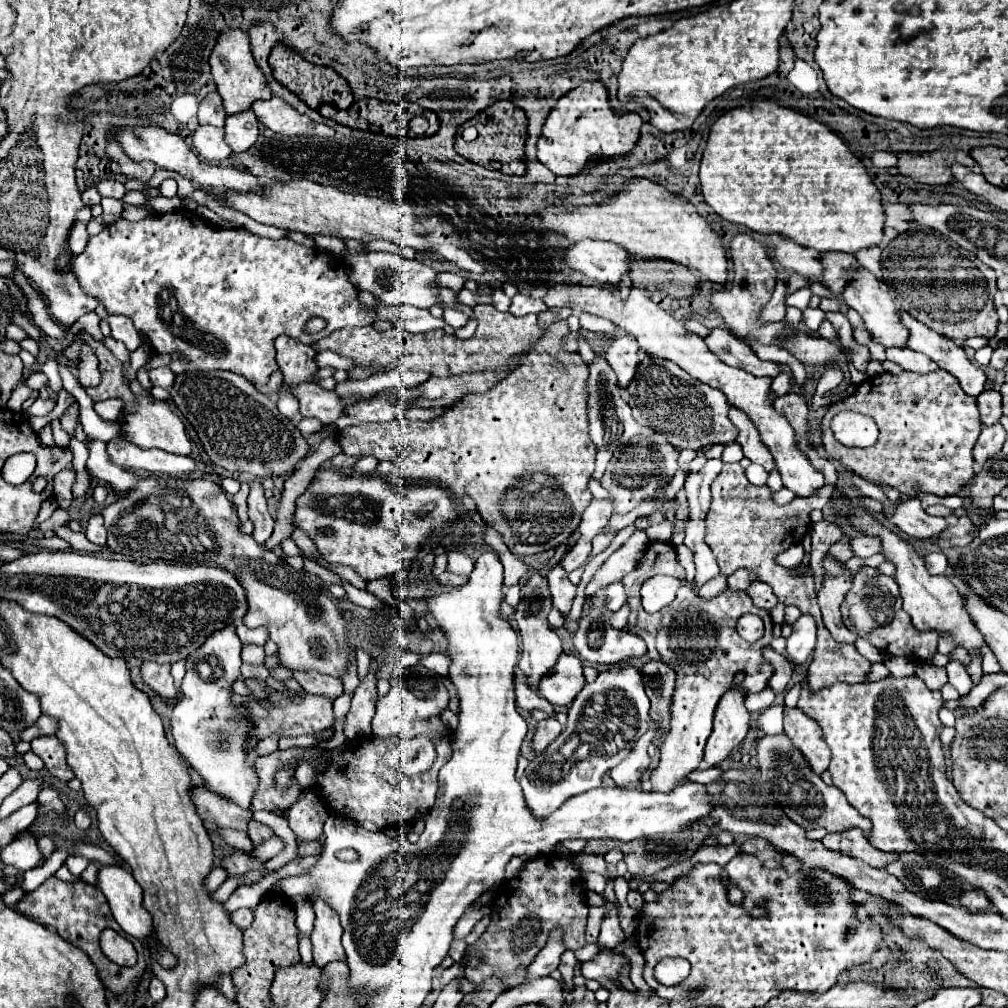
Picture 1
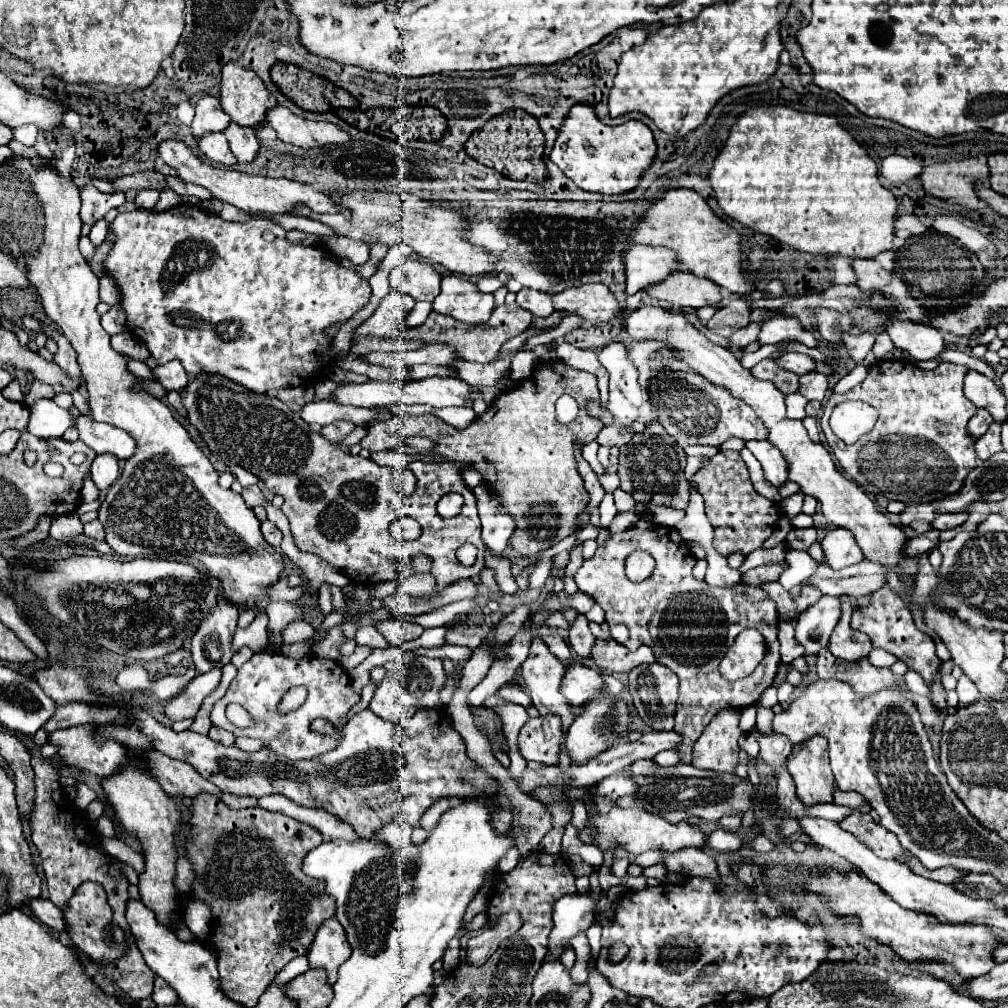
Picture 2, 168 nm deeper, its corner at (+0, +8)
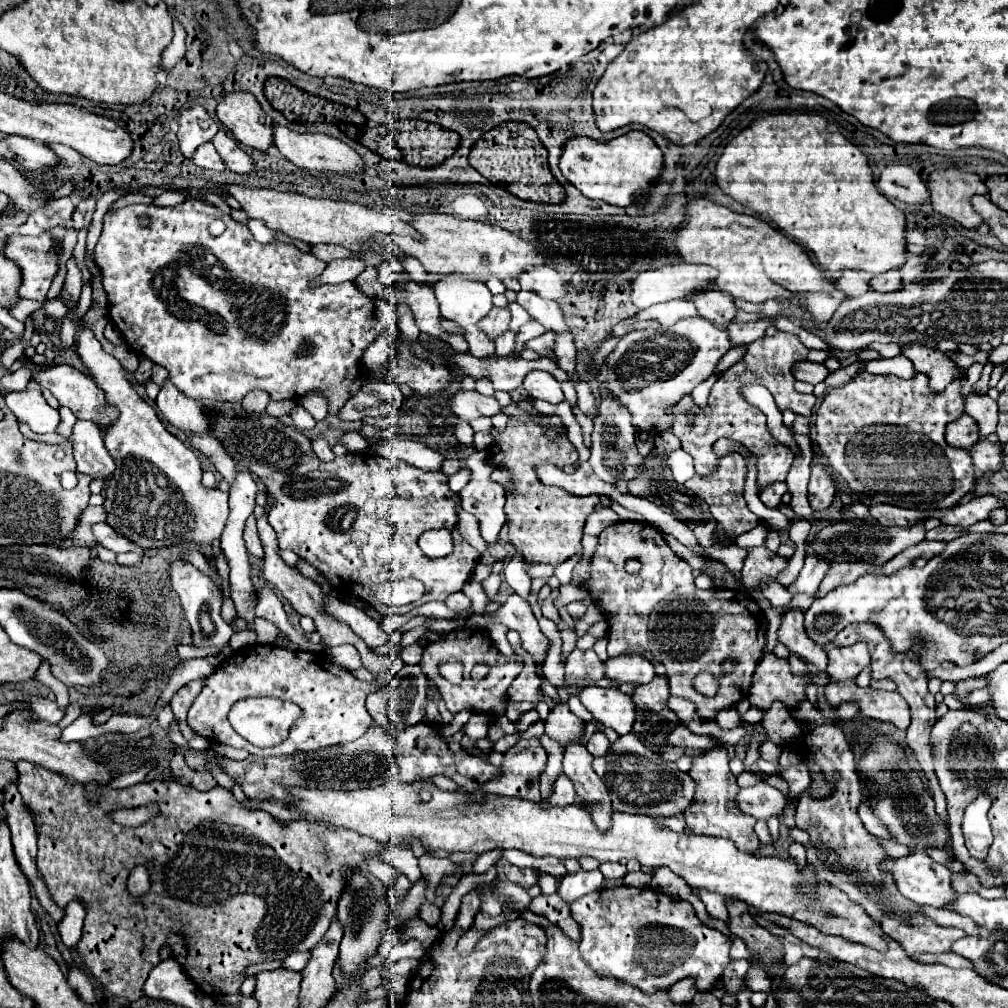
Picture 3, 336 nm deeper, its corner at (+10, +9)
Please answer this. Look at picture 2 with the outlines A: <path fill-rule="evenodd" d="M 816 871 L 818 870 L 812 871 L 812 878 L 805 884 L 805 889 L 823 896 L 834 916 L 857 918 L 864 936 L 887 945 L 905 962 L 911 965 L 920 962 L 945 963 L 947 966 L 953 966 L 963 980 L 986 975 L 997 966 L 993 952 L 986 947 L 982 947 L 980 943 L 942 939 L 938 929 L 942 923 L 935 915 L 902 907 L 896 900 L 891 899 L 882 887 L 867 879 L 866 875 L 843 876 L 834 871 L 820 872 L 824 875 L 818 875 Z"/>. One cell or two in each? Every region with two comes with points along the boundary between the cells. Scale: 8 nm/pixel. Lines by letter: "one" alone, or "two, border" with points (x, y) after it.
A: one

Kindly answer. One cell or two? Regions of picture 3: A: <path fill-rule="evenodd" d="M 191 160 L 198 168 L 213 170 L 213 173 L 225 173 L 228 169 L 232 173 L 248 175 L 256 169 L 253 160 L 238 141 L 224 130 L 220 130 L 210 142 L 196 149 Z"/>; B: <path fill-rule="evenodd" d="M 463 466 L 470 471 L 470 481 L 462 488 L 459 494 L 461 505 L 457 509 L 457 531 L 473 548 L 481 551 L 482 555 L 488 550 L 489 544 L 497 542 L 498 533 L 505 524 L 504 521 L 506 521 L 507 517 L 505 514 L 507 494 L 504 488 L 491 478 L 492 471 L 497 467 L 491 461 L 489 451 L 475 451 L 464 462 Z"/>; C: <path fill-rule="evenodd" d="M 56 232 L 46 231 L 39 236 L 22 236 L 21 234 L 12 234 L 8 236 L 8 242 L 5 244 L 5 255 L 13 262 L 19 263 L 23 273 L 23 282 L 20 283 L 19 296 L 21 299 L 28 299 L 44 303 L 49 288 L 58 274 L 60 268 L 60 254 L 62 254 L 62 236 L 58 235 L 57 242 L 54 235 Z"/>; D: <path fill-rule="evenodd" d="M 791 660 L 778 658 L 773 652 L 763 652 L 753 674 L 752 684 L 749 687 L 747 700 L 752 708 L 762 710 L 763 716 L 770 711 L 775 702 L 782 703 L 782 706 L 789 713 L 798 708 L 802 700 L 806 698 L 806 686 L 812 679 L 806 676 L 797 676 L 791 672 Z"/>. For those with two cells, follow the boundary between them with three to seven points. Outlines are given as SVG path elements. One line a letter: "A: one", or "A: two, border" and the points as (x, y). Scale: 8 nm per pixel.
A: two, border (211, 140), (213, 148), (227, 168)
B: two, border (460, 506), (463, 506), (477, 521), (479, 534), (488, 544)
C: one
D: one

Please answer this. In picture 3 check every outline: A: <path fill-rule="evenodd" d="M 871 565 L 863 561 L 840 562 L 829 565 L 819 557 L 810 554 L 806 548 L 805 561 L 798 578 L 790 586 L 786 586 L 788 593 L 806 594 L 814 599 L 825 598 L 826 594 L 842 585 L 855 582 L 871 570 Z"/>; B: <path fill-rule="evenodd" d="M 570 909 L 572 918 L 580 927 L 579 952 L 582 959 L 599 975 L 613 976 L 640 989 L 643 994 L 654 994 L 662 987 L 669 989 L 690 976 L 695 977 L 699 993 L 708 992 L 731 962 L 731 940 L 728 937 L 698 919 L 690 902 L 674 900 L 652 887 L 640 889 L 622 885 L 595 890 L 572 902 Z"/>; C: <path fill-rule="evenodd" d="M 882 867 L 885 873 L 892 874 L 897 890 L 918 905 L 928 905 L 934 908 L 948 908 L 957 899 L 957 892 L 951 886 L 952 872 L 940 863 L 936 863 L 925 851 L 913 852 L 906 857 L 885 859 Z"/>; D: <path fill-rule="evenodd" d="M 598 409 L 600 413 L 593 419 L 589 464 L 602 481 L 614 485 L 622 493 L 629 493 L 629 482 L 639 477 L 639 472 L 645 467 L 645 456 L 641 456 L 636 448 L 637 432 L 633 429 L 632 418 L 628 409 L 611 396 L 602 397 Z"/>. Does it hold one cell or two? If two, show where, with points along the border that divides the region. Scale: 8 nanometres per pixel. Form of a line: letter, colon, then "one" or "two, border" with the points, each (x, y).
A: two, border (830, 565), (819, 582), (813, 597)
B: one
C: one
D: one

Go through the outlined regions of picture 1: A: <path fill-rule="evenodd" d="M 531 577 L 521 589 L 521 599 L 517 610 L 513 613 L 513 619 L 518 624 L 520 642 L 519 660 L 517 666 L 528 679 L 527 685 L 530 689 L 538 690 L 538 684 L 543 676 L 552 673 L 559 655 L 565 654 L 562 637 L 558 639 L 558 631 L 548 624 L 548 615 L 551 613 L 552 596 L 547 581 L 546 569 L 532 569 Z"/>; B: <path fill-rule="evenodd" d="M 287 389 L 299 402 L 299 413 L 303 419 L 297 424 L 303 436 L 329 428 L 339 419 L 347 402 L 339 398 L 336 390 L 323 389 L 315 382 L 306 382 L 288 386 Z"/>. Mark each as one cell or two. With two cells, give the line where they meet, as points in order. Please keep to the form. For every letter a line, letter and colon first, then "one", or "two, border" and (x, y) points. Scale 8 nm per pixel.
A: one
B: two, border (303, 417), (315, 417), (325, 427)

